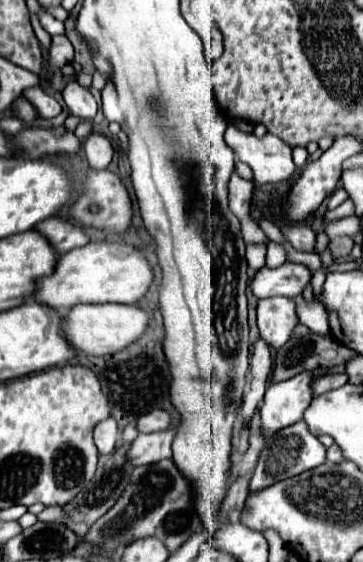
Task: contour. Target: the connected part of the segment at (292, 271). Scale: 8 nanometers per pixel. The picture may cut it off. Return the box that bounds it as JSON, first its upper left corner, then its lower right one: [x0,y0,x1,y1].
[252,264,310,298]

